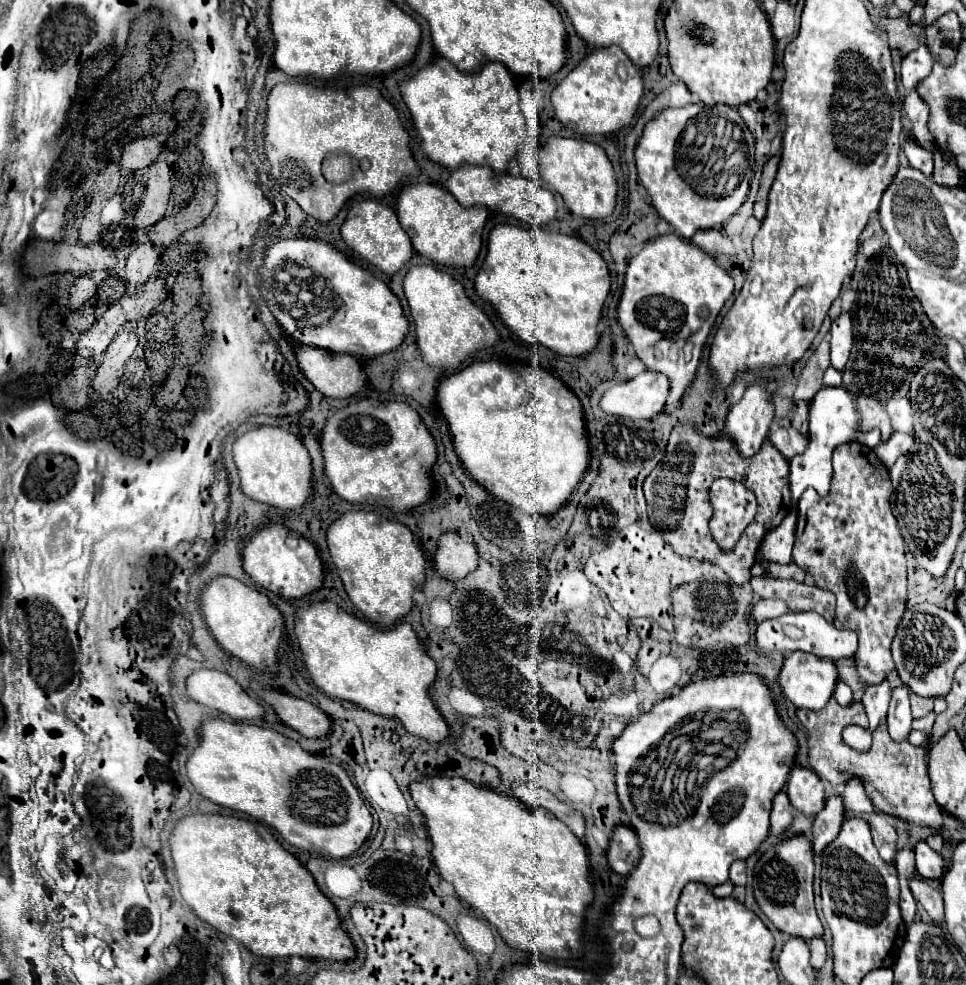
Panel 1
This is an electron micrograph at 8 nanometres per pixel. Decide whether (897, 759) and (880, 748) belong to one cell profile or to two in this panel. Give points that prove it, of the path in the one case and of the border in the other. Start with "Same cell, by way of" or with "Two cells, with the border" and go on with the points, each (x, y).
Same cell, by way of (883, 763)

